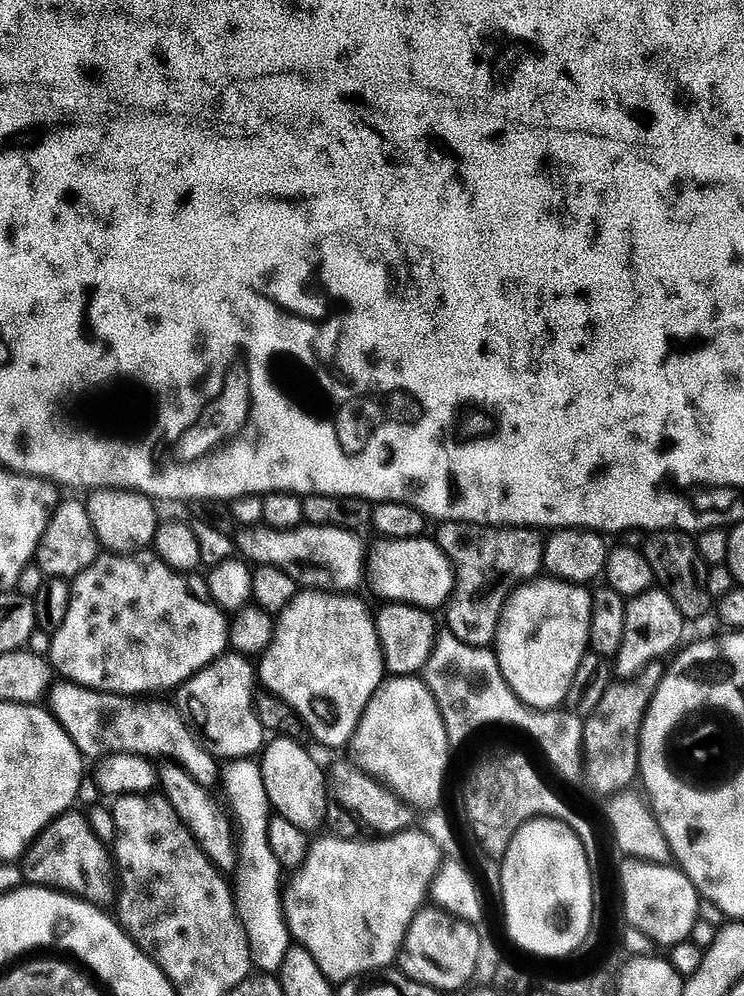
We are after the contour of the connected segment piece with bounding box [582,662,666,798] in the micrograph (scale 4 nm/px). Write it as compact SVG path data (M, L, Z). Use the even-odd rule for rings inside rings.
M657 662L646 666L632 680L614 682L606 690L602 702L584 720L584 746L582 755L585 780L598 795L611 798L629 791L640 775L640 735L650 702L662 682L666 668Z

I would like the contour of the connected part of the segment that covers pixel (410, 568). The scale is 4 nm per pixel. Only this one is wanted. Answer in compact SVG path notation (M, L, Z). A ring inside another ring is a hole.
M432 538L418 540L384 540L376 548L376 553L370 556L370 582L372 588L381 596L384 602L403 602L413 604L415 608L429 610L443 609L452 599L456 591L456 570L446 558L446 554Z

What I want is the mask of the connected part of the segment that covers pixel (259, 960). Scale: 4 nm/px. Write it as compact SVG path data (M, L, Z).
M255 759L229 760L222 768L222 785L232 808L236 811L238 821L238 836L242 841L242 860L248 869L244 872L244 881L236 892L236 910L248 941L252 946L254 964L261 973L276 974L284 965L284 959L294 941L288 930L288 922L284 919L282 903L282 869L278 858L274 858L274 850L270 850L268 837L268 821L274 813L272 804L268 801L266 786L262 782L262 770Z

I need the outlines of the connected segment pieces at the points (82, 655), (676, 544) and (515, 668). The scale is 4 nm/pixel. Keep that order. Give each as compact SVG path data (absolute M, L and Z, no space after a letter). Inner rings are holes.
M101 554L80 576L71 581L72 601L66 622L52 635L50 663L57 677L81 688L108 692L111 696L144 698L180 687L194 674L229 651L230 620L212 603L207 583L187 584L181 573L152 554L117 556Z
M669 530L653 532L642 544L646 562L650 562L650 570L654 570L656 584L664 589L670 598L674 598L674 606L683 614L685 621L700 620L708 611L713 611L714 601L708 589L706 565L699 554L697 541L687 532Z
M537 578L522 587L517 588L511 596L508 597L508 604L504 608L504 613L500 615L500 630L498 633L498 643L495 645L494 651L500 662L500 669L506 678L506 682L514 690L517 698L528 705L529 708L535 708L538 712L546 712L556 710L567 701L568 691L574 682L574 674L578 674L578 666L582 666L582 658L588 655L590 645L590 622L592 621L592 592L587 587L578 584L568 584L564 580L555 578Z

